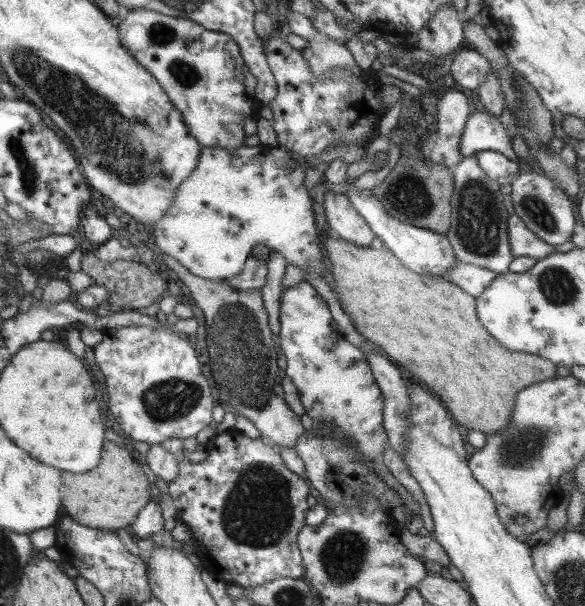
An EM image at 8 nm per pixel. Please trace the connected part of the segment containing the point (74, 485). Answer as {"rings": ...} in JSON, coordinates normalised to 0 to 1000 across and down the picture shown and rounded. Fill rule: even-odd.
{"rings":[[[178,729],[174,762],[164,769],[164,776],[154,776],[150,782],[126,782],[109,779],[106,799],[116,805],[113,815],[104,818],[104,832],[130,861],[156,873],[197,876],[207,871],[221,871],[236,851],[236,847],[258,828],[260,818],[255,807],[255,794],[226,749],[219,743],[195,733]]]}

